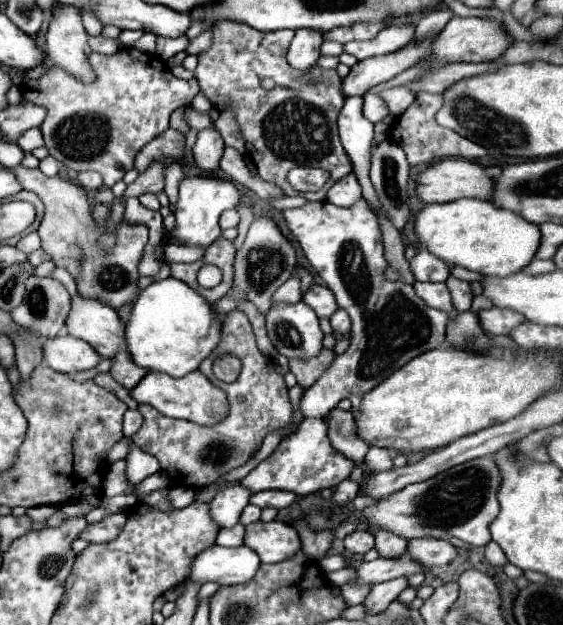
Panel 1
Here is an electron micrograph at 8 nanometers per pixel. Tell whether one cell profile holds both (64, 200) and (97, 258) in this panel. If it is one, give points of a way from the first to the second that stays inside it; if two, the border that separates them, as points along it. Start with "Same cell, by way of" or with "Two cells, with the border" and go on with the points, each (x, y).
Same cell, by way of (60, 208)

